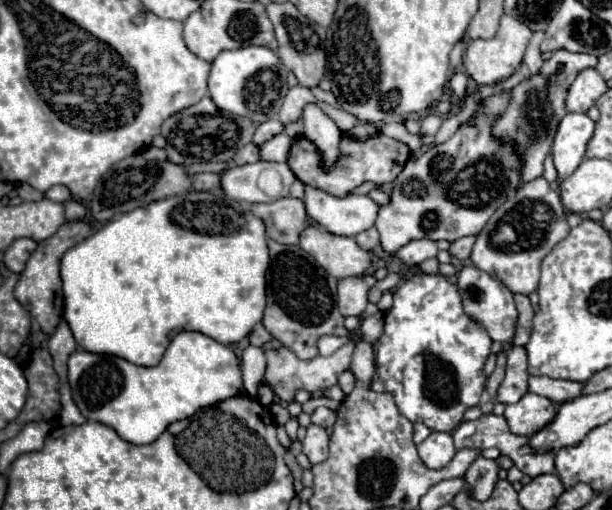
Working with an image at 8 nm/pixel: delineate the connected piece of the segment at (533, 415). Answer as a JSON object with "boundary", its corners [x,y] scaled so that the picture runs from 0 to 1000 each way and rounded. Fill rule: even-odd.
{"boundary":[[[859,771],[846,790],[827,794],[824,818],[830,825],[830,837],[843,853],[869,857],[879,849],[879,841],[889,841],[905,825],[905,794],[876,771]]]}

